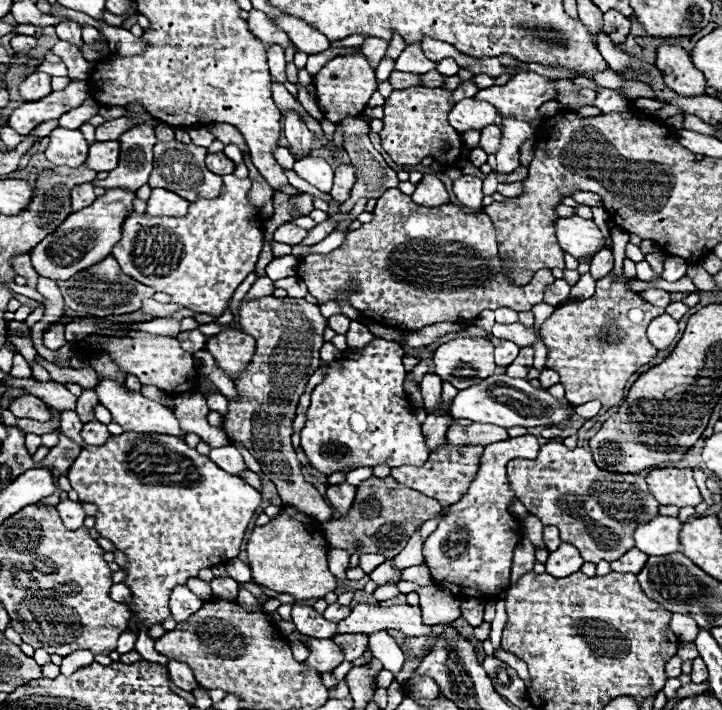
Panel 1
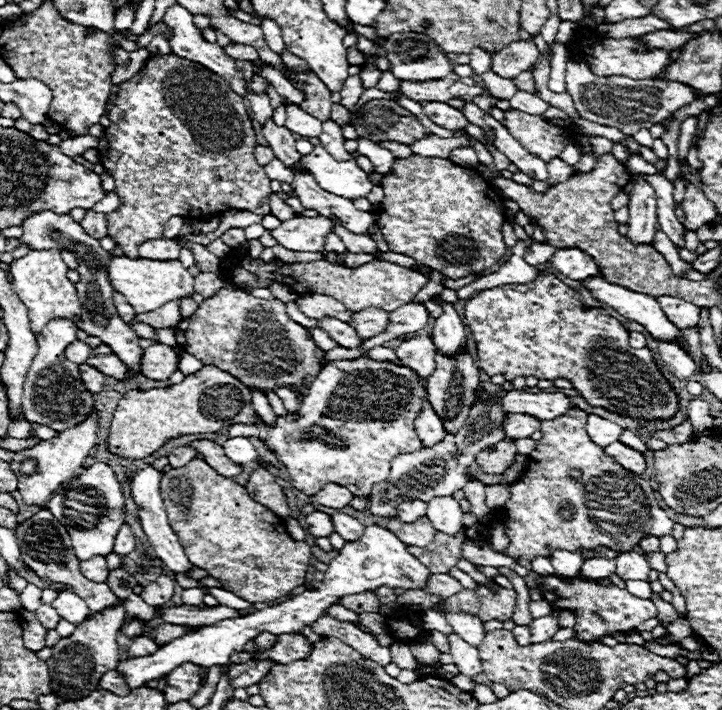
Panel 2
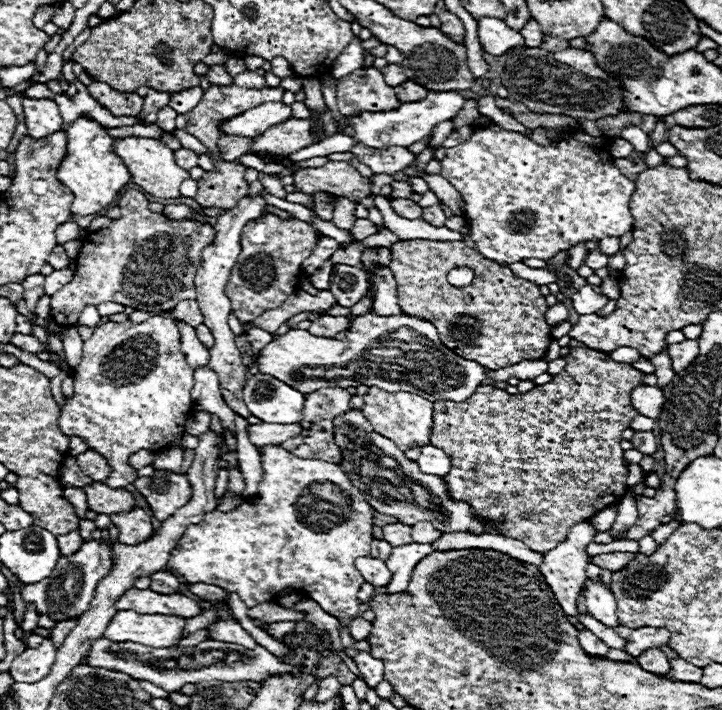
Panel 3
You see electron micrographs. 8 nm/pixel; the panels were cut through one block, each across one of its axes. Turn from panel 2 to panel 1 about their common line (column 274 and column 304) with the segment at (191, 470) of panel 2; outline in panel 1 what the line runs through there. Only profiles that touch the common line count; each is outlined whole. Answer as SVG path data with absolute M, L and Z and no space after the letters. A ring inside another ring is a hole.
M284 508L268 526L256 526L246 544L246 552L252 568L252 584L292 594L296 600L324 598L336 588L336 578L328 570L328 546L324 546L320 524L306 514L300 514L296 508Z

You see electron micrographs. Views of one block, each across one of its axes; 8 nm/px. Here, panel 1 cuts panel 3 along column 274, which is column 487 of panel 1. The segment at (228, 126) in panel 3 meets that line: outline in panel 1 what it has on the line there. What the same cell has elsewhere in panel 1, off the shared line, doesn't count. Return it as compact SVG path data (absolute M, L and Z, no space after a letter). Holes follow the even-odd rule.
M464 98L452 106L448 112L448 122L458 132L464 130L482 130L488 124L494 124L496 108L484 100Z

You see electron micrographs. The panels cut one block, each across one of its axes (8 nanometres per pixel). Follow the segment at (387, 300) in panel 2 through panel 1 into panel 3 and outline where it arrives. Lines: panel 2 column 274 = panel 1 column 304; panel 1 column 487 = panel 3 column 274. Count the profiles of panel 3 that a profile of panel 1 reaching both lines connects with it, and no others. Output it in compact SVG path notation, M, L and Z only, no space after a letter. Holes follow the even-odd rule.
M274 214L258 218L258 222L248 222L240 238L240 258L230 272L226 284L226 296L232 302L232 312L240 324L256 320L266 310L282 306L282 302L294 294L300 286L302 262L314 252L318 244L318 232L298 218L282 220Z

